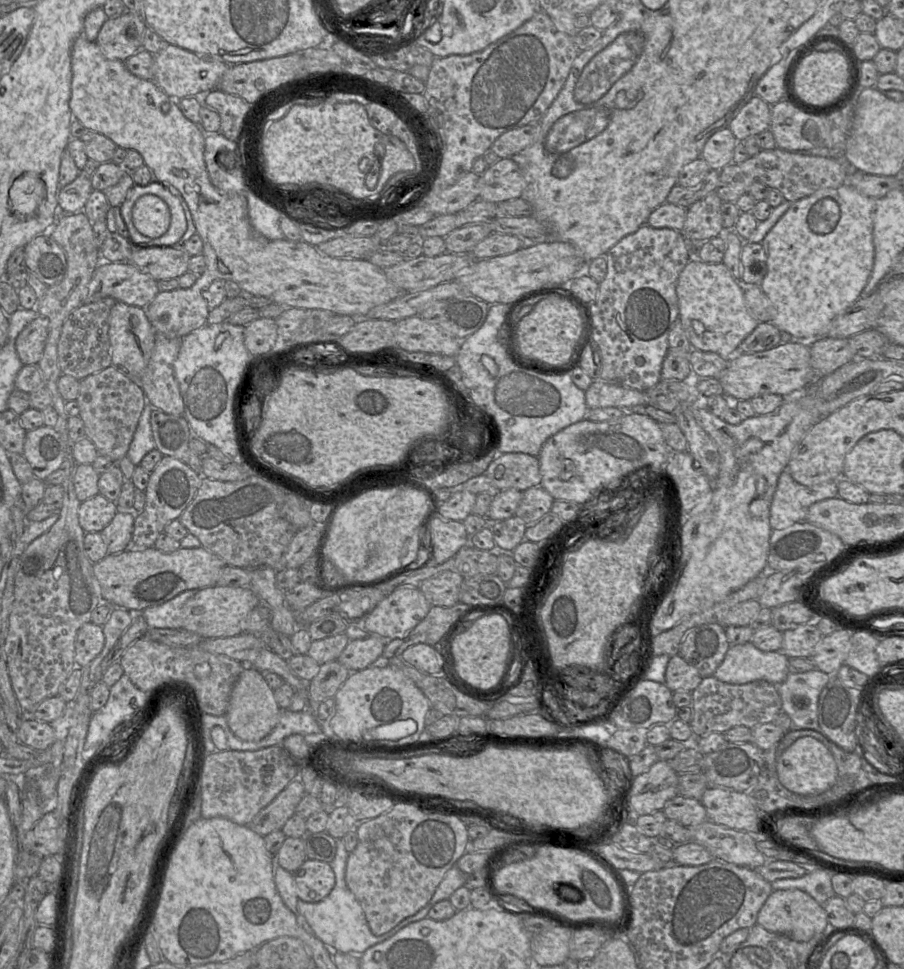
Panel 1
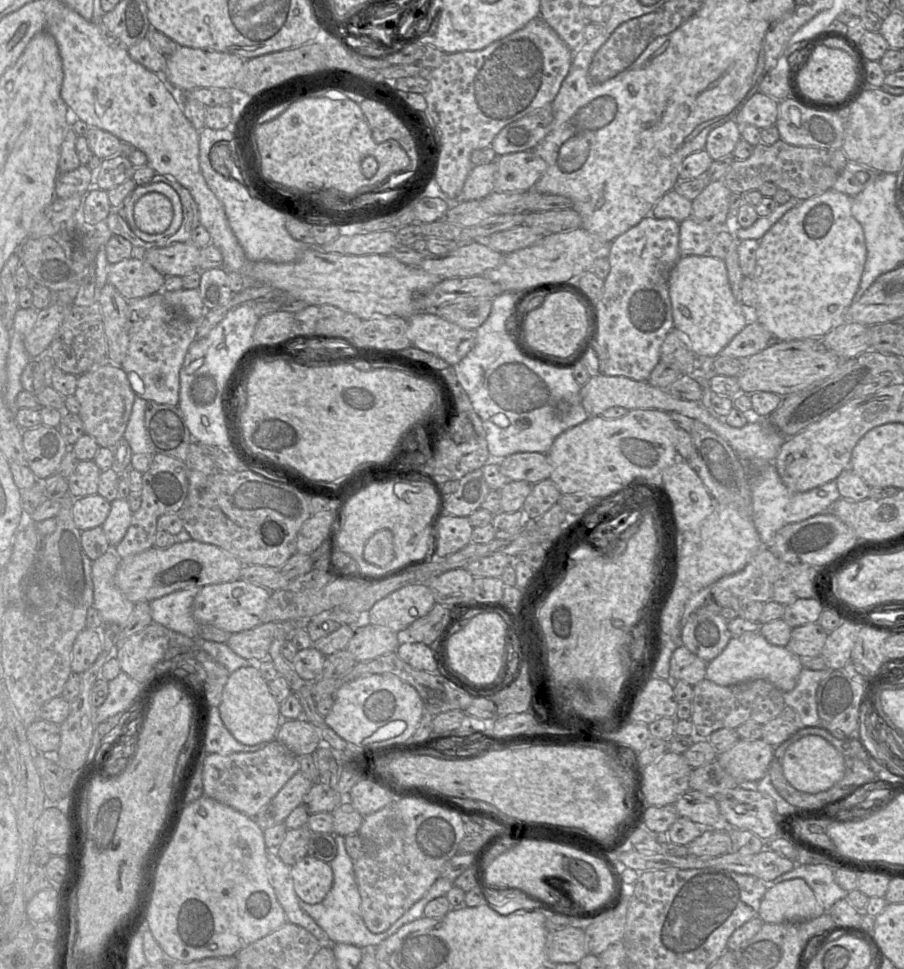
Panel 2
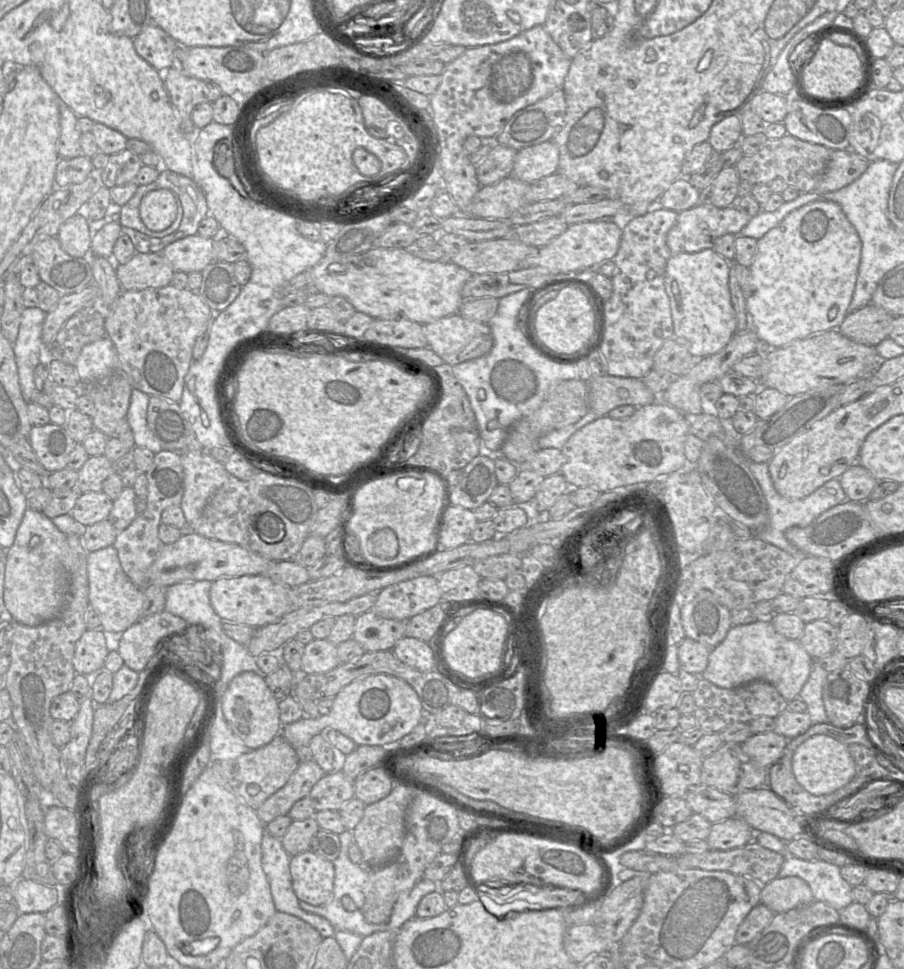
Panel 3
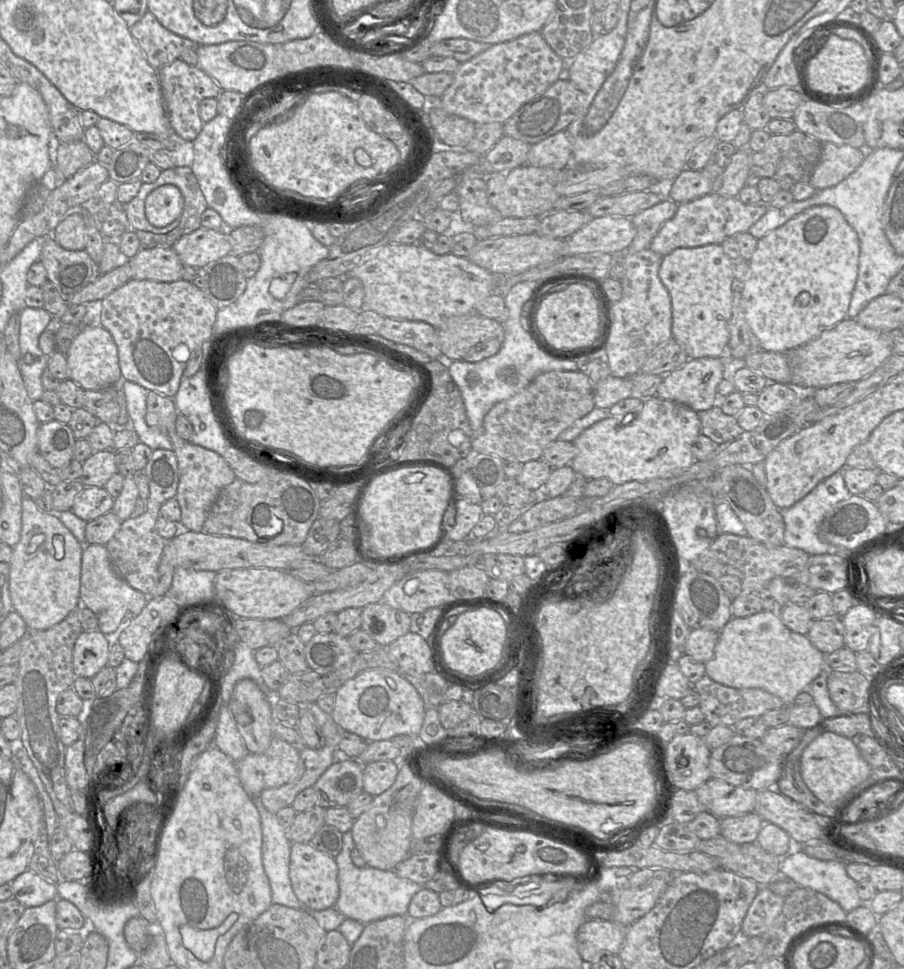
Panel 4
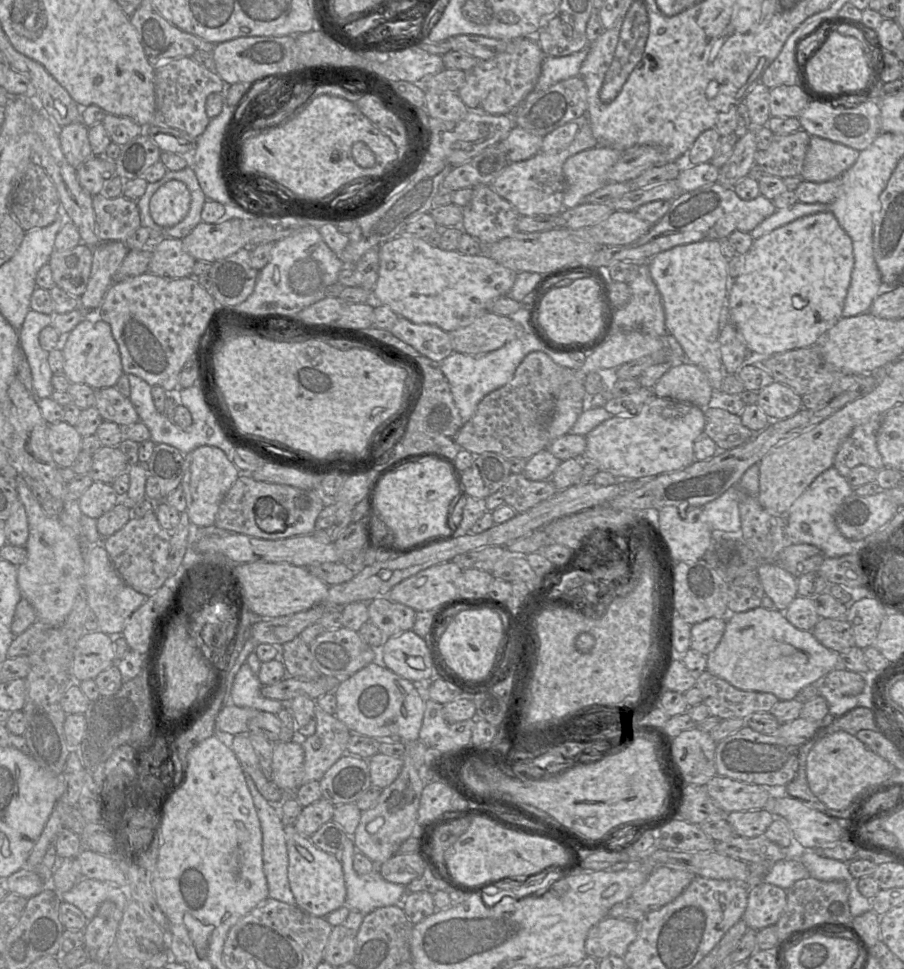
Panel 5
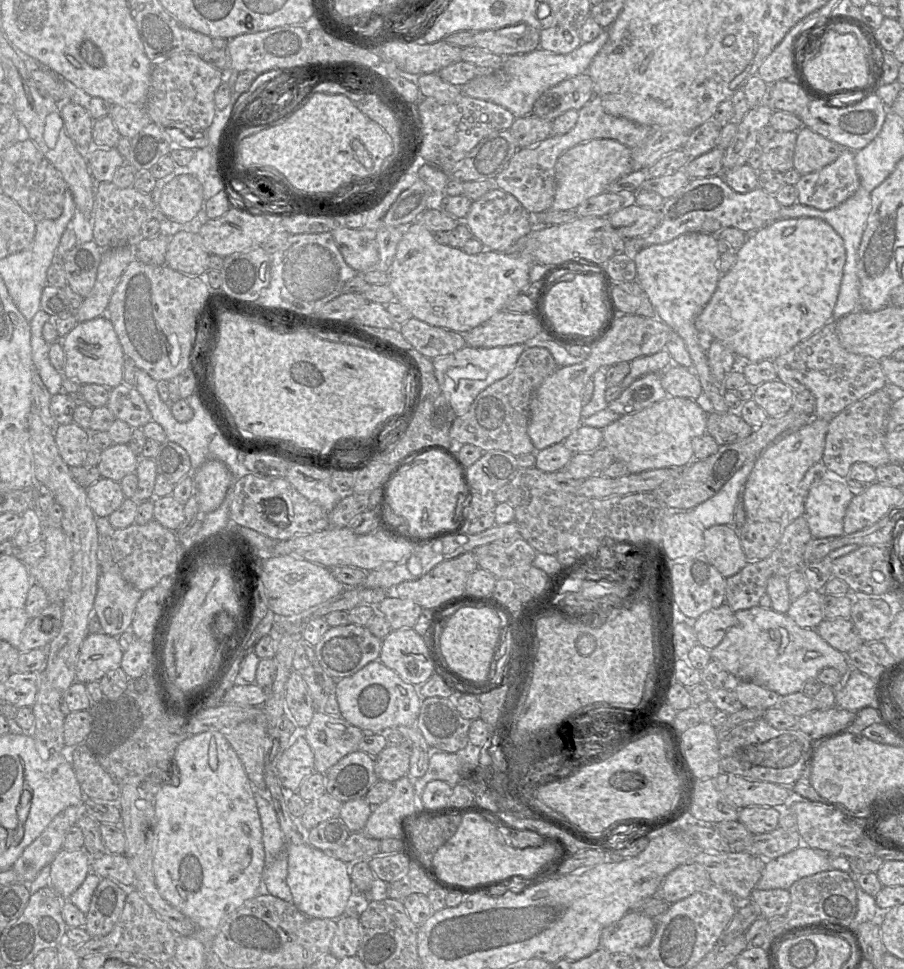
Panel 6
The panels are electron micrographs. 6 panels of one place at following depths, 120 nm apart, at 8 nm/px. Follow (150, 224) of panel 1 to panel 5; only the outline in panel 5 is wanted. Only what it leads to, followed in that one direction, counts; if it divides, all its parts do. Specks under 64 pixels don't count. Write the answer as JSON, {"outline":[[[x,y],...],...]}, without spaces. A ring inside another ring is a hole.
{"outline":[[[172,179],[160,186],[150,199],[153,221],[162,228],[180,223],[189,212],[191,194],[180,180]]]}

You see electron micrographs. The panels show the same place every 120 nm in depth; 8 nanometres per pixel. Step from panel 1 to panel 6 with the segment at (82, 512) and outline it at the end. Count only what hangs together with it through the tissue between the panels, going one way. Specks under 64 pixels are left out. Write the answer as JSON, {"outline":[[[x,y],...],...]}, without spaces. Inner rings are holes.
{"outline":[[[103,477],[87,488],[87,497],[98,517],[109,517],[126,499],[120,482]]]}

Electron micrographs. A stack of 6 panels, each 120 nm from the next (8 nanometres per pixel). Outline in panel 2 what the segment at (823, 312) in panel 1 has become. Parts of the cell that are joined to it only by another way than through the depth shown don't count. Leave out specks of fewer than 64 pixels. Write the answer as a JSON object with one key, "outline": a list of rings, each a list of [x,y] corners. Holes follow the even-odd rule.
{"outline":[[[830,189],[820,195],[802,201],[799,205],[786,212],[759,241],[756,265],[752,277],[755,283],[756,308],[749,313],[771,333],[775,340],[822,339],[832,329],[844,323],[844,314],[854,301],[867,257],[863,228],[852,215],[851,205],[852,197]]]}

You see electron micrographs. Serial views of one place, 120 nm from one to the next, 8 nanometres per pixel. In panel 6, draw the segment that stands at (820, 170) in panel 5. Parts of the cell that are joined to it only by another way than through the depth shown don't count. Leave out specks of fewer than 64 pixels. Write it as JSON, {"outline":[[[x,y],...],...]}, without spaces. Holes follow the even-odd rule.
{"outline":[[[802,126],[797,131],[793,167],[801,176],[818,171],[835,161],[843,149],[834,141]]]}

